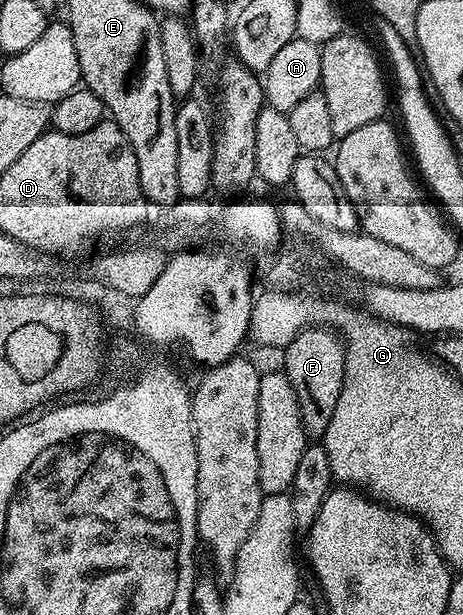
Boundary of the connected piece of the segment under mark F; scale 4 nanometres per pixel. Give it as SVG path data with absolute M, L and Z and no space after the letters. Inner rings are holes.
M309 327L301 330L295 340L284 347L282 354L281 368L295 388L305 435L311 440L322 439L331 422L331 415L335 412L342 380L345 378L344 341L328 327Z

